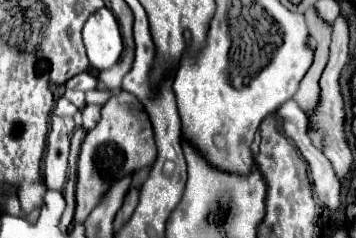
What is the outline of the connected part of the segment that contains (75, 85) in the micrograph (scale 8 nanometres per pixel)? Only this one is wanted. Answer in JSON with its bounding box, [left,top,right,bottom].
[66,73,98,91]

